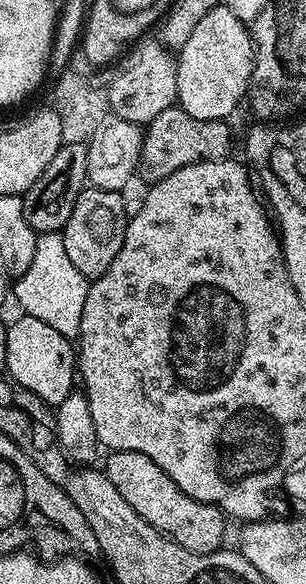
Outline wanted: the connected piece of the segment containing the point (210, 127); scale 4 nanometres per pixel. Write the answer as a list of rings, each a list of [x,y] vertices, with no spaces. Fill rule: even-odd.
[[[178,105],[164,109],[154,121],[146,124],[139,174],[144,174],[147,182],[153,184],[162,181],[162,177],[170,177],[170,173],[178,173],[178,169],[186,169],[186,165],[229,158],[233,151],[232,131],[228,125],[222,119],[198,121],[198,117],[190,117],[190,113]]]

